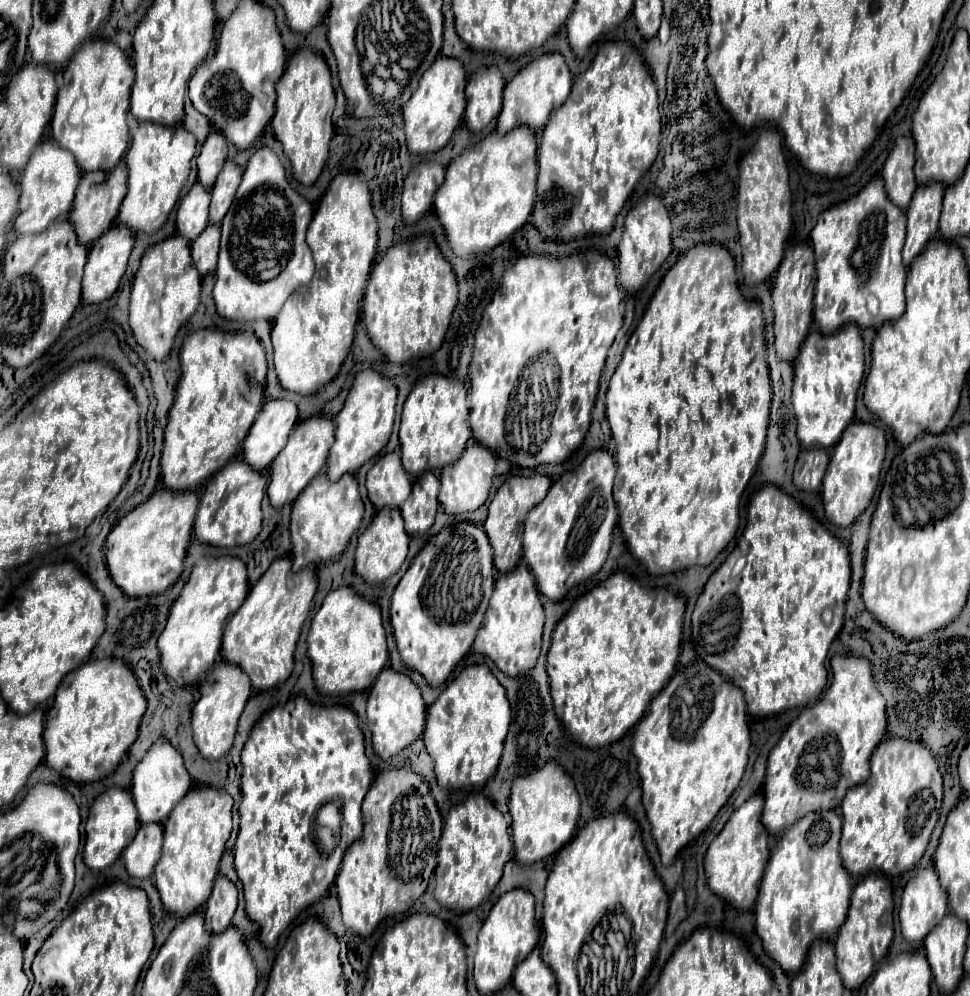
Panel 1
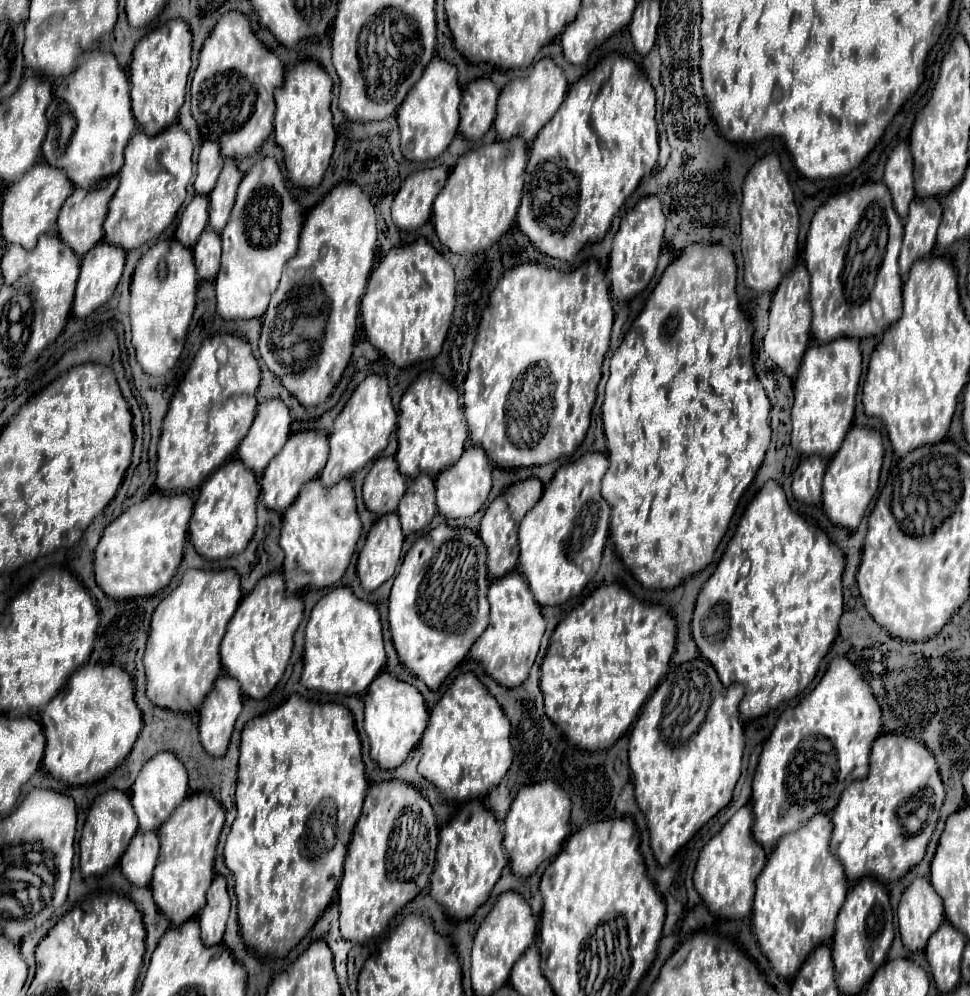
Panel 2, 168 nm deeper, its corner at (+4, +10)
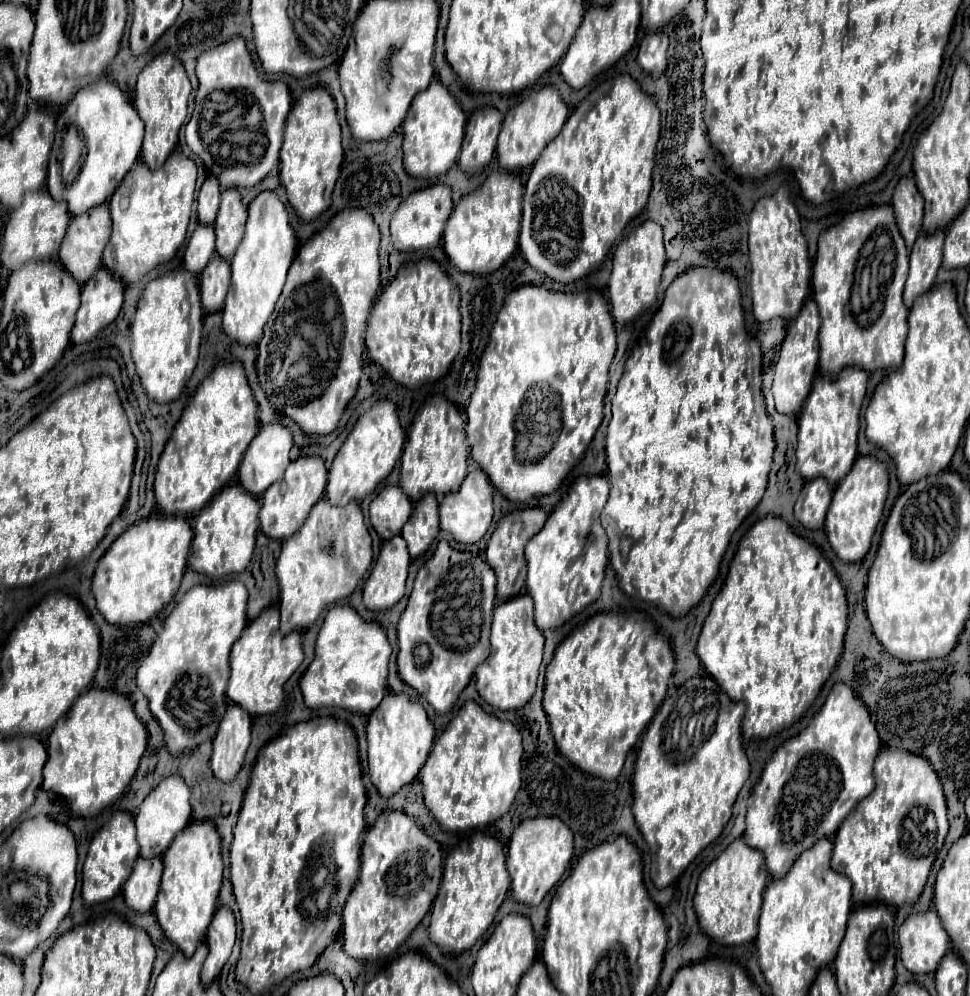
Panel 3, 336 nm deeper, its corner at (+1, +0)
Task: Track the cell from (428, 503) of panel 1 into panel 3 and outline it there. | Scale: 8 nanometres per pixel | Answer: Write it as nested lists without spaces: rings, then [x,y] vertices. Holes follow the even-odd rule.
[[[426,494],[414,504],[414,512],[402,528],[402,538],[408,544],[412,558],[424,554],[440,530],[436,494]]]

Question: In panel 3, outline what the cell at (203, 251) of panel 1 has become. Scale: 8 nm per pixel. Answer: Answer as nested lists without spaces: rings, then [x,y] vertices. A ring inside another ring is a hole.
[[[214,254],[208,266],[198,276],[198,282],[200,282],[200,296],[206,314],[220,310],[230,286],[230,262]]]

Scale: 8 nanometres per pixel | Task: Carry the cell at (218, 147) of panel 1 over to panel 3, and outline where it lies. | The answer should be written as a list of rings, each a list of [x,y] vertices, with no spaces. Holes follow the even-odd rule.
[[[208,176],[198,194],[198,220],[204,224],[212,224],[218,206],[220,206],[220,186],[214,176]]]

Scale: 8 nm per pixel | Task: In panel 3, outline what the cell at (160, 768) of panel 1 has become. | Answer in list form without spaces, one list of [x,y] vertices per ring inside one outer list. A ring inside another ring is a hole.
[[[172,774],[168,778],[164,778],[140,804],[138,814],[136,814],[136,828],[138,828],[138,844],[140,844],[140,856],[142,858],[154,858],[154,856],[162,856],[166,852],[166,848],[170,846],[170,842],[174,840],[174,836],[184,830],[190,824],[190,788],[186,786],[186,782],[182,780],[182,776]]]

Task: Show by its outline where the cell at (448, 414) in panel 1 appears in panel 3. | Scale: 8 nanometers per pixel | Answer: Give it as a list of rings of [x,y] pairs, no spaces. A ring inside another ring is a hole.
[[[430,396],[430,400],[416,412],[408,442],[404,446],[400,462],[400,486],[410,500],[418,500],[428,492],[448,494],[460,488],[460,482],[466,478],[468,468],[468,440],[464,432],[464,420],[460,412],[450,406],[440,396]]]

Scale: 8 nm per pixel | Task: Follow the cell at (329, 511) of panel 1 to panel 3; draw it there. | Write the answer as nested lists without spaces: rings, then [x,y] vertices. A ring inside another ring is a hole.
[[[324,498],[316,502],[302,528],[282,542],[282,552],[276,562],[280,584],[280,630],[284,634],[292,628],[306,630],[328,604],[354,592],[370,562],[372,540],[360,504],[354,500],[346,506],[330,506]]]

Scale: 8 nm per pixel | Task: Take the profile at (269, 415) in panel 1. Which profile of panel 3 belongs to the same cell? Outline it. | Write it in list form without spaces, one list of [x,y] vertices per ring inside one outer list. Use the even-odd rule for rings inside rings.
[[[278,422],[260,426],[260,432],[250,442],[250,446],[244,454],[244,460],[240,464],[240,470],[238,470],[240,484],[244,488],[252,490],[252,494],[256,494],[256,496],[264,494],[264,490],[284,474],[284,470],[290,462],[290,448],[292,448],[292,432],[288,426],[278,424]]]

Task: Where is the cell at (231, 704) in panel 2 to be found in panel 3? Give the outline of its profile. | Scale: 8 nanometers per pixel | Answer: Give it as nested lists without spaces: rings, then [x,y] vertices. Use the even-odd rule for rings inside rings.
[[[228,704],[224,718],[220,720],[210,768],[222,782],[230,782],[244,762],[246,748],[250,744],[250,722],[252,716],[238,704]]]

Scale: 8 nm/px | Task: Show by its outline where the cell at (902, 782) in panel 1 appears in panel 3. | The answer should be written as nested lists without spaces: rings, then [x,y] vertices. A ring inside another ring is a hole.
[[[887,747],[875,759],[874,778],[874,792],[858,802],[834,836],[832,868],[850,878],[856,904],[912,904],[922,894],[934,856],[948,834],[940,778],[926,758]]]

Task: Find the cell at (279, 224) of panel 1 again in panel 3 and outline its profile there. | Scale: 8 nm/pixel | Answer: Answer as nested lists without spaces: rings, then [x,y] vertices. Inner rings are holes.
[[[276,190],[260,192],[248,206],[244,238],[230,260],[232,286],[222,308],[224,332],[230,340],[236,340],[246,346],[260,342],[262,330],[282,294],[288,266],[296,256],[296,246],[296,234],[288,222],[288,212],[280,202]]]

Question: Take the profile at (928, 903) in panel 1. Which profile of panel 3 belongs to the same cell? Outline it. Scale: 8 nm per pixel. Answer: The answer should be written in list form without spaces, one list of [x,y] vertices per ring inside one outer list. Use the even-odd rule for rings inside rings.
[[[928,908],[924,912],[918,914],[910,914],[902,926],[898,928],[898,942],[900,942],[900,958],[904,962],[904,966],[912,972],[912,974],[926,974],[926,972],[934,972],[940,958],[950,950],[950,938],[948,932],[944,930],[938,914],[934,908]]]

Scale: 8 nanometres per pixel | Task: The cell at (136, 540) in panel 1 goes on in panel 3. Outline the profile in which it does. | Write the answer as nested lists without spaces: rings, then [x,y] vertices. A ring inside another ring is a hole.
[[[152,514],[118,536],[98,560],[92,580],[92,594],[102,616],[112,624],[140,624],[156,616],[178,592],[190,542],[192,528],[184,516]]]

